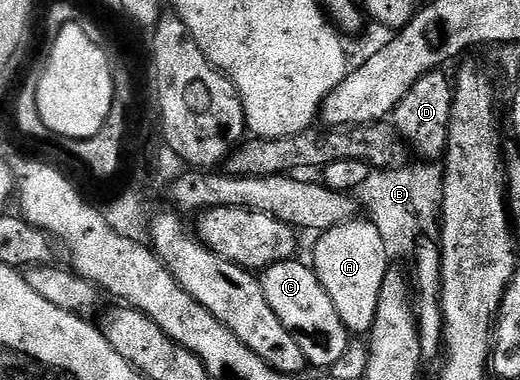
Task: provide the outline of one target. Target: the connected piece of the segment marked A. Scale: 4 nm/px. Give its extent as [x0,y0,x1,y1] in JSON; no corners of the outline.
[313,216,389,336]

